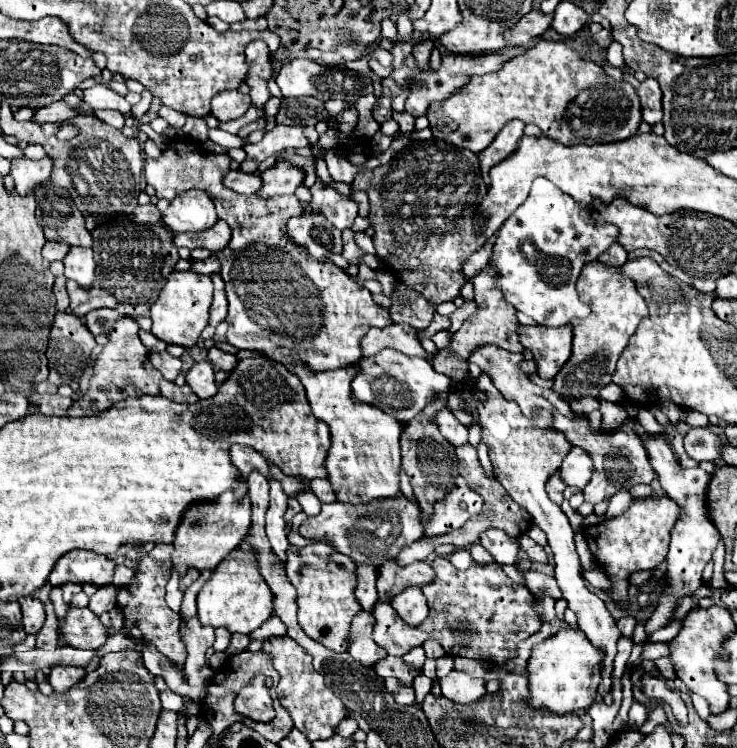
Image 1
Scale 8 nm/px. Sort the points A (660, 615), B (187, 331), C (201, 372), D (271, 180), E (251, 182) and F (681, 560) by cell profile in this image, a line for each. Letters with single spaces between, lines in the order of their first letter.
A F
B
C
D
E

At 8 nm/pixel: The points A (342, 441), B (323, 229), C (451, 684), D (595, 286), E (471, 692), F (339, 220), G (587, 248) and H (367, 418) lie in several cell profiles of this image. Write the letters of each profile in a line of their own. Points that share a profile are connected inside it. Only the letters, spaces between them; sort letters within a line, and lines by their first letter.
A H
B
C E
D
F
G

